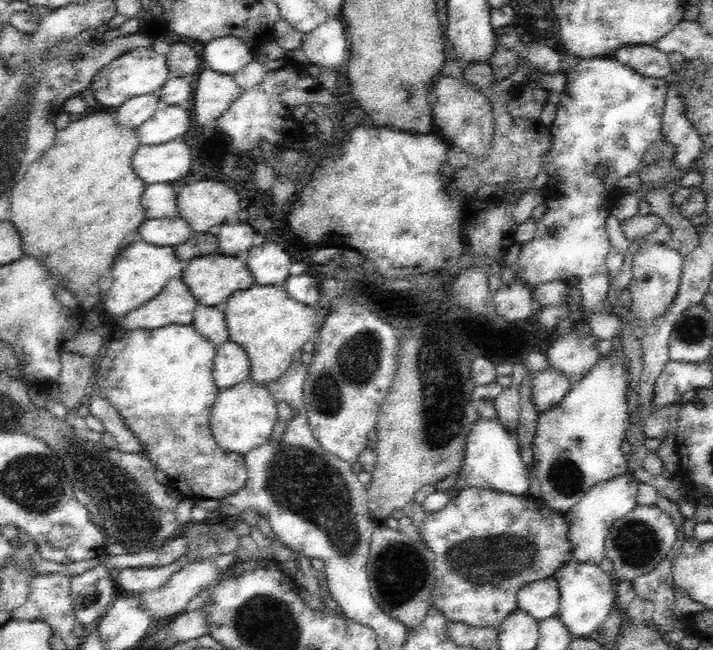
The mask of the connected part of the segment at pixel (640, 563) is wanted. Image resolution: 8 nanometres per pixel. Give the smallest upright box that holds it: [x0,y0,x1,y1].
[605,505,677,582]

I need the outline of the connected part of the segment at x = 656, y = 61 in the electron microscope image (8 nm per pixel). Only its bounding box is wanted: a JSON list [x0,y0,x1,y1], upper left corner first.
[612,45,672,79]

